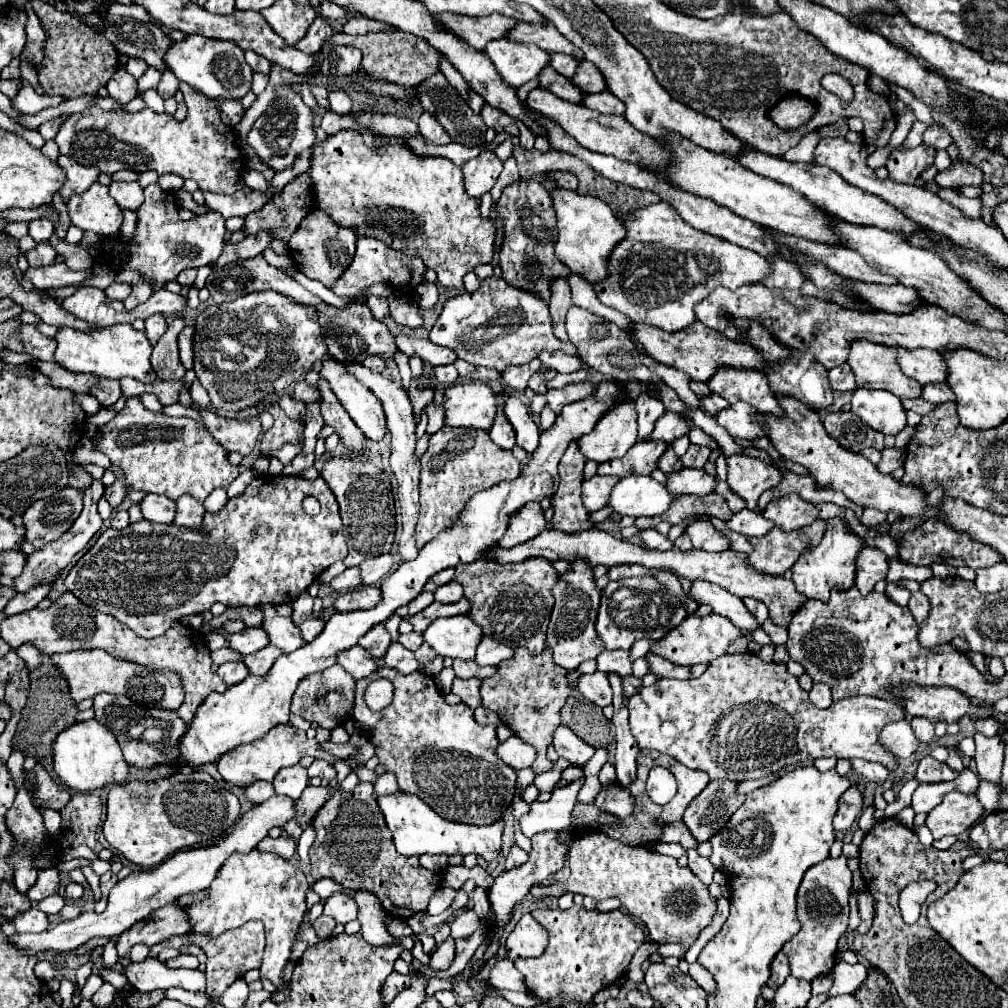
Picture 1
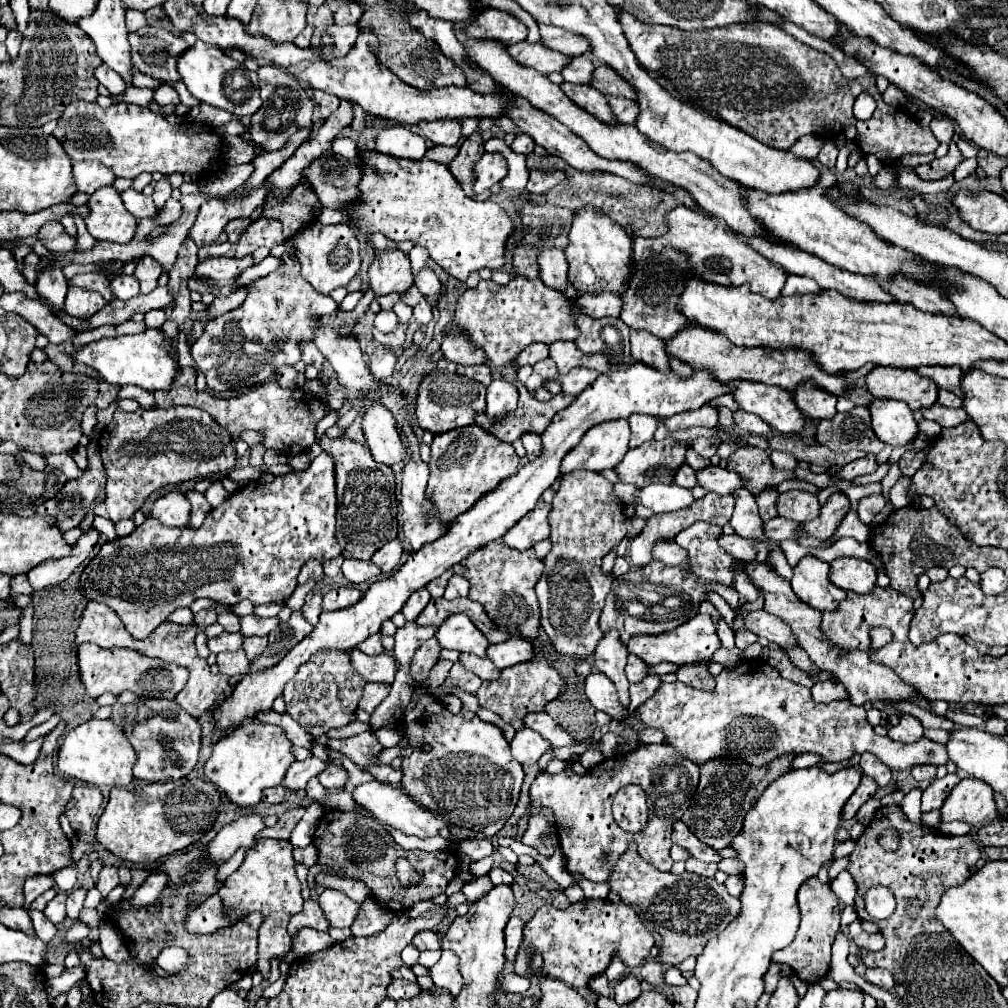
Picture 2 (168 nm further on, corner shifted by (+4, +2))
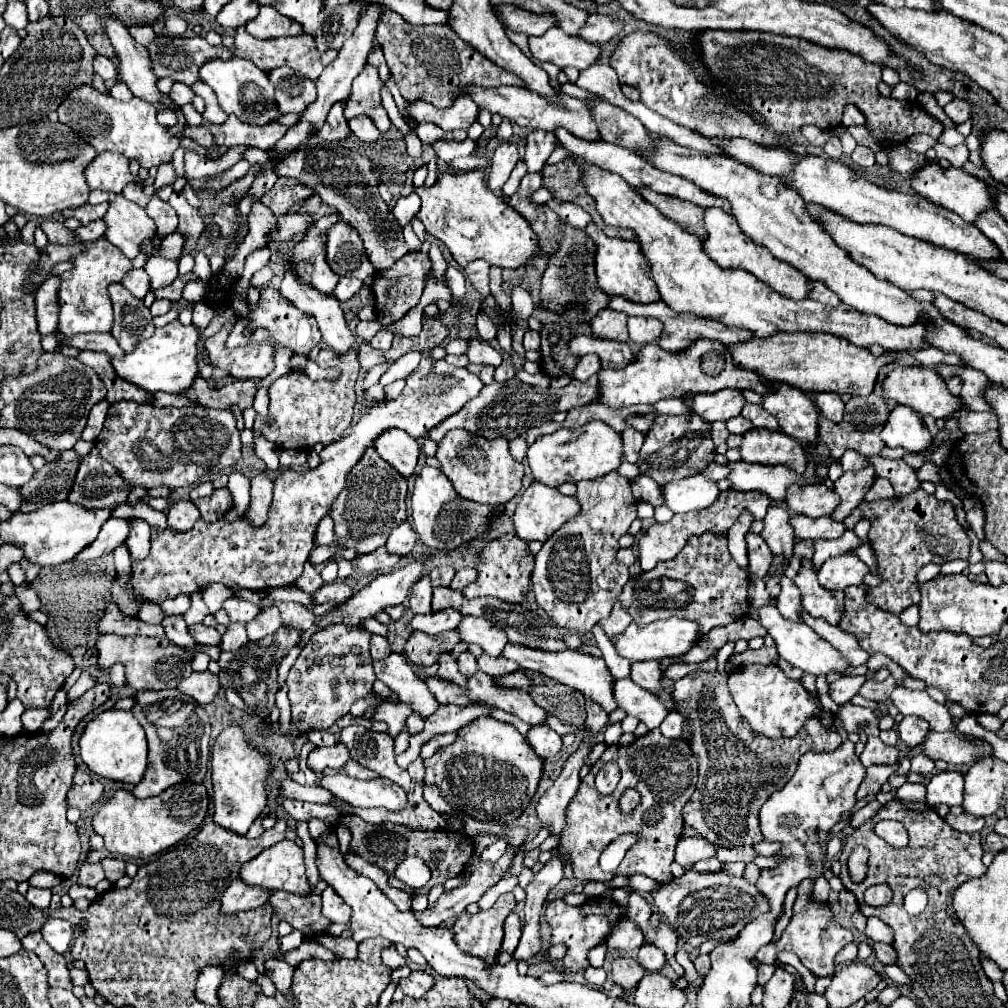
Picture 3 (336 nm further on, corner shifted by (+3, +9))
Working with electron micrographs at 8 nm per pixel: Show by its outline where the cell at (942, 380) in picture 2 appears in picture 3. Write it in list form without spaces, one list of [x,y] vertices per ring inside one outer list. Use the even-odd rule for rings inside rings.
[[[940,364],[938,374],[942,378],[946,378],[946,376],[962,376],[964,404],[968,408],[972,408],[974,412],[994,412],[992,406],[984,398],[984,388],[988,386],[988,378],[982,372],[978,372],[974,368],[956,368],[956,366]]]

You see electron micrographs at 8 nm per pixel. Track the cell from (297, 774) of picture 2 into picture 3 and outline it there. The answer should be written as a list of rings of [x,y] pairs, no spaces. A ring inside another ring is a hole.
[[[336,742],[330,748],[316,748],[308,756],[308,768],[314,772],[322,772],[326,768],[342,768],[350,760],[350,750],[342,744]]]

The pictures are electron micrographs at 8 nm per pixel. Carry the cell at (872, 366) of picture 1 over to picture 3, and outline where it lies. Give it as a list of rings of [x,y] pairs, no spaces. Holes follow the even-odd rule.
[[[896,366],[892,370],[892,374],[884,380],[884,394],[892,400],[896,400],[898,404],[910,406],[914,408],[914,412],[922,414],[922,416],[932,416],[932,418],[944,418],[948,420],[954,412],[958,412],[964,404],[958,396],[952,396],[944,384],[944,380],[930,368],[922,368],[922,366]]]

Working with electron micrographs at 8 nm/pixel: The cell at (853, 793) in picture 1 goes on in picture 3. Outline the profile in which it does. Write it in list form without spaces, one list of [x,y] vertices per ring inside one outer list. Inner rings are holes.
[[[898,764],[894,766],[870,766],[866,770],[866,778],[864,782],[860,784],[860,790],[858,790],[858,800],[862,800],[864,796],[868,794],[878,794],[880,788],[886,784],[886,780],[898,770]]]

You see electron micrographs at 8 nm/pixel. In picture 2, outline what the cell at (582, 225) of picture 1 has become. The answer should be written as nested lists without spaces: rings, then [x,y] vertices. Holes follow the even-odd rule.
[[[581,207],[573,215],[569,245],[565,249],[565,257],[569,263],[569,283],[583,293],[621,293],[621,285],[629,279],[629,247],[631,237],[619,223],[609,219],[609,215],[605,215],[597,207]]]

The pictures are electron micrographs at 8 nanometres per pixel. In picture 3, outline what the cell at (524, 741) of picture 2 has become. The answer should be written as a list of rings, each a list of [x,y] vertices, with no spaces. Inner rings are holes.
[[[544,724],[532,726],[526,740],[534,748],[534,752],[542,758],[550,758],[550,756],[558,754],[560,748],[562,748],[562,738],[552,728],[548,728]]]

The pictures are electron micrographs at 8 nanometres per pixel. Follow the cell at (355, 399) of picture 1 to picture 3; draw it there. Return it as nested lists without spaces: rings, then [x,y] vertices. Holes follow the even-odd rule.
[[[392,428],[382,438],[376,440],[374,448],[404,478],[410,478],[414,474],[414,468],[420,456],[420,446],[412,436],[406,436],[406,432]]]

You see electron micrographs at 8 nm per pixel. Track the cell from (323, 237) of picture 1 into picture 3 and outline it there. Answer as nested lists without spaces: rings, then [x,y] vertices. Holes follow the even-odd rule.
[[[338,222],[334,228],[330,228],[326,250],[328,264],[338,276],[352,276],[362,282],[374,278],[376,270],[364,252],[358,232],[350,224]]]

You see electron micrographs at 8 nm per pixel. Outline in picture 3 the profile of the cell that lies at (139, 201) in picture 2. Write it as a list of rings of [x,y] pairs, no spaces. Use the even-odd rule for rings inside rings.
[[[154,196],[150,200],[150,204],[146,206],[146,212],[156,222],[158,236],[166,238],[168,234],[176,232],[176,228],[178,228],[178,214],[176,214],[176,210],[168,202],[162,202],[162,200],[158,200]]]

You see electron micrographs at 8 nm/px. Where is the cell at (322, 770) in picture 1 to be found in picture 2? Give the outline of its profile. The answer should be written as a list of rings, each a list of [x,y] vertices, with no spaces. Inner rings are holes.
[[[329,763],[327,769],[317,775],[317,779],[325,789],[341,789],[347,781],[347,771],[341,765]]]

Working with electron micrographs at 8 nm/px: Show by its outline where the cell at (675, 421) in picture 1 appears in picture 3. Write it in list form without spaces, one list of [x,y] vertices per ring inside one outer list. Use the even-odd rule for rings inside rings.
[[[738,388],[694,396],[694,412],[708,422],[730,420],[734,416],[740,416],[744,404],[746,404],[746,398]]]

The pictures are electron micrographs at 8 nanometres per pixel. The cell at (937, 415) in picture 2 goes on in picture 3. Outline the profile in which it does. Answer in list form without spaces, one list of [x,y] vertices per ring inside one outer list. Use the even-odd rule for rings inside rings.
[[[956,412],[960,416],[960,430],[966,434],[984,434],[988,430],[998,430],[998,418],[992,412]]]

